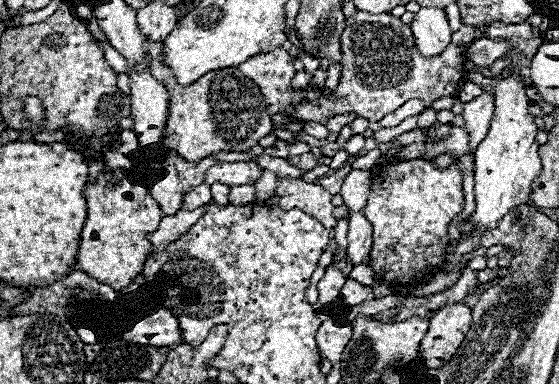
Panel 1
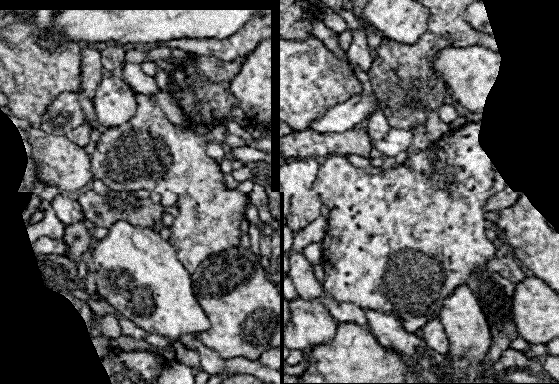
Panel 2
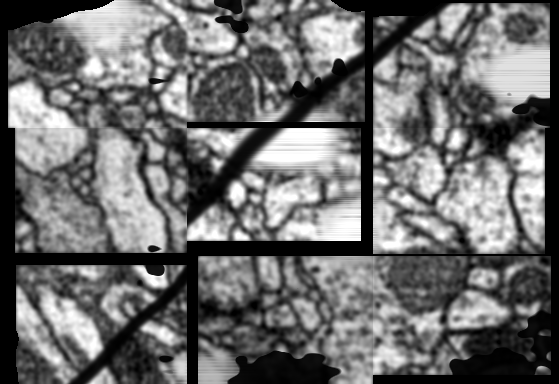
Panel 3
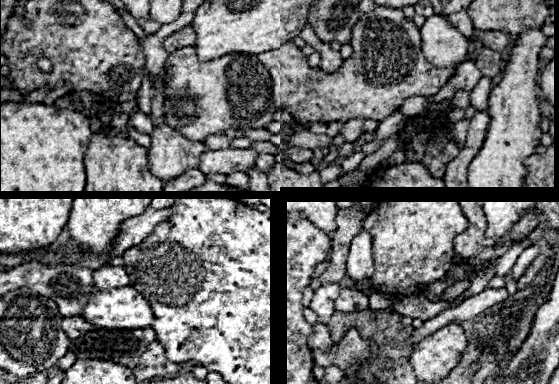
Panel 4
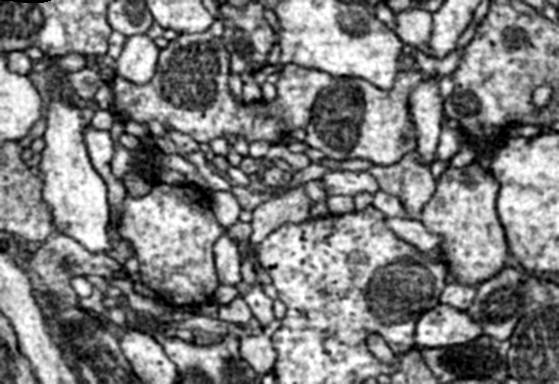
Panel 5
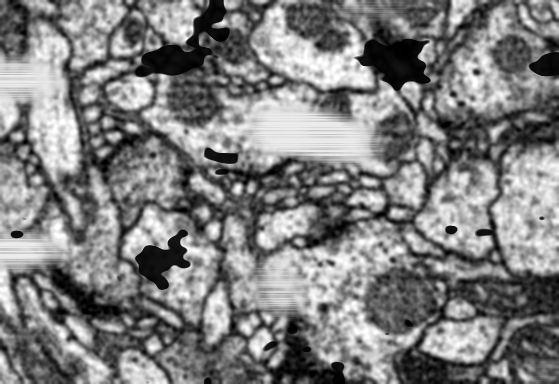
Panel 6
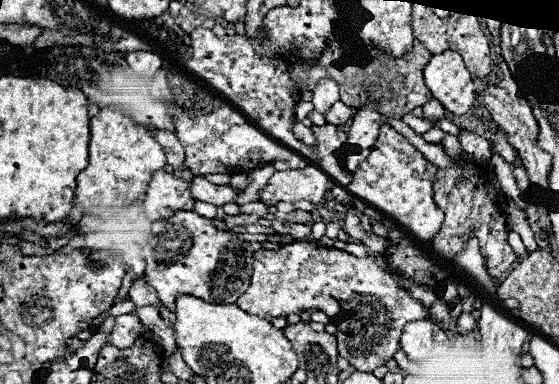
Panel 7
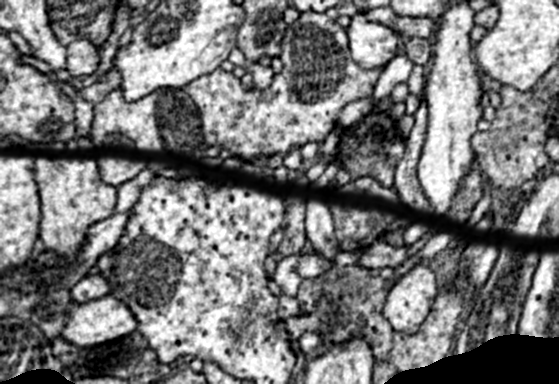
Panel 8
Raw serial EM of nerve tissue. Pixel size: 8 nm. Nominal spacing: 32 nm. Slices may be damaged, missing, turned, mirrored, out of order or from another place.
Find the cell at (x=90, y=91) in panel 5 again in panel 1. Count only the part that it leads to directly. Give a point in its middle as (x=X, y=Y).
(x=484, y=52)

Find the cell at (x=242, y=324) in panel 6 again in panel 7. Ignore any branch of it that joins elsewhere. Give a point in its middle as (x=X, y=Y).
(x=339, y=114)

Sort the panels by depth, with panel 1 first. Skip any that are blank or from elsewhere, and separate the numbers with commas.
1, 5, 3, 4, 8, 2, 7, 6

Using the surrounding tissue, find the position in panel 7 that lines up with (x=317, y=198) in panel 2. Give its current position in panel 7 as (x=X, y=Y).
(x=291, y=173)

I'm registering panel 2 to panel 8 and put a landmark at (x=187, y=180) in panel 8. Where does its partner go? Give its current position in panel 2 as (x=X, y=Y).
(x=325, y=254)

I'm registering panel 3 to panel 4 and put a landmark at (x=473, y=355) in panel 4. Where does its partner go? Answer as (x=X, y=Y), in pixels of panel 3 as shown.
(x=165, y=383)

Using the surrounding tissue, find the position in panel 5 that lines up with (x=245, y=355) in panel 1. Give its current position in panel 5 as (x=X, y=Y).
(x=349, y=364)

